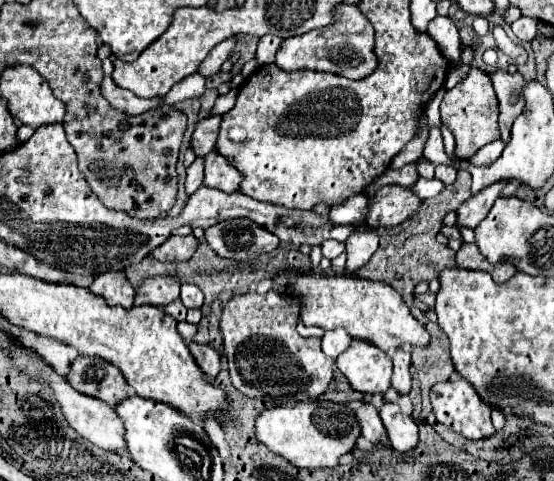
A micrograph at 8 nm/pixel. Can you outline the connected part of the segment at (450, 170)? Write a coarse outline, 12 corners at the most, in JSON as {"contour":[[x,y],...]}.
{"contour":[[437,166],[435,178],[453,184],[457,170],[453,166]]}

